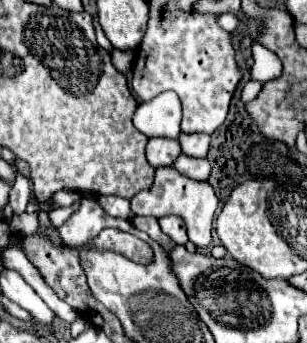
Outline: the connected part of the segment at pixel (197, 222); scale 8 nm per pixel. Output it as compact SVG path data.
M159 167L155 169L153 187L139 191L131 199L131 211L135 215L151 215L151 217L165 217L165 215L179 215L185 219L187 235L197 247L207 247L211 243L211 223L217 211L219 199L215 197L213 187L207 181L193 181L185 175L179 175L173 167Z

